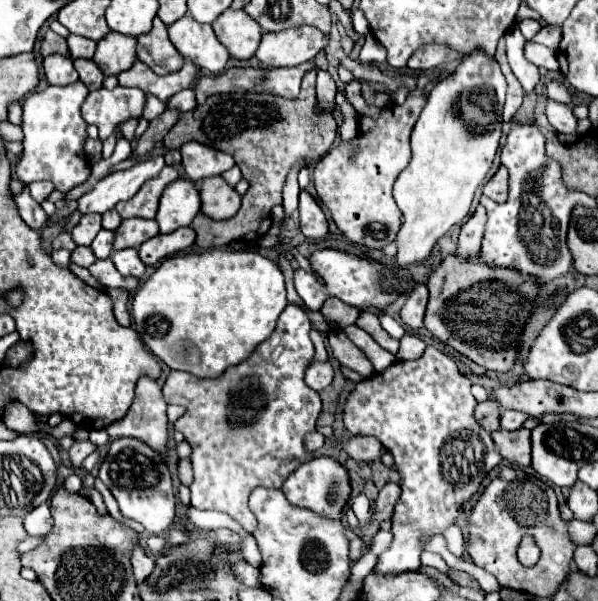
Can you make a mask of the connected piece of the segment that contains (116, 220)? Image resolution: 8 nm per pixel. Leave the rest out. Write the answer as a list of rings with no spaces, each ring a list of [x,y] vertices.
[[[109,210],[109,212],[103,214],[103,228],[107,228],[107,230],[115,230],[115,228],[119,228],[121,220],[123,220],[123,218],[119,216],[117,210]]]

